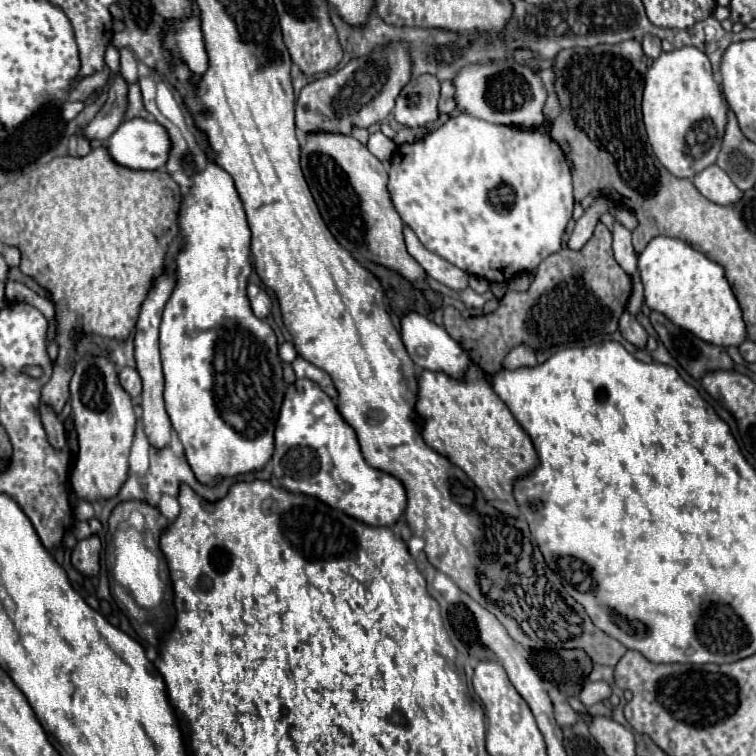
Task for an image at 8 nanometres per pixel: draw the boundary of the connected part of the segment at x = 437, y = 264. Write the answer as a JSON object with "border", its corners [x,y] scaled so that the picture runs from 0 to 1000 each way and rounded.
{"border":[[[533,299],[533,312],[536,312],[536,323],[538,323],[538,333],[560,352],[560,357],[581,370],[583,376],[599,381],[599,384],[612,384],[618,381],[618,360],[612,360],[610,354],[599,352],[597,347],[586,344],[583,339],[578,339],[575,333],[567,333],[557,320],[554,315],[549,312],[549,307],[541,302],[541,299]]]}

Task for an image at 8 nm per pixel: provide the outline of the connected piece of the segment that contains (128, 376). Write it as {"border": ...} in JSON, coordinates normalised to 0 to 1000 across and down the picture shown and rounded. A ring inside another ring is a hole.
{"border":[[[163,487],[157,489],[157,503],[160,503],[160,511],[173,521],[173,526],[181,526],[187,524],[187,497],[179,487]]]}

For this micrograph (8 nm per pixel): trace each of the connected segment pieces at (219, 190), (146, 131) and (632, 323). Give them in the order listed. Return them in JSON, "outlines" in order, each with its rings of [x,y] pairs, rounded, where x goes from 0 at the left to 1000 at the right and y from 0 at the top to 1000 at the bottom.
{"outlines":[[[[274,212],[274,222],[271,228],[258,225],[258,230],[253,233],[253,238],[258,241],[253,249],[250,259],[242,259],[242,275],[239,275],[239,286],[237,286],[237,302],[242,304],[242,320],[239,320],[239,333],[234,339],[234,376],[231,384],[224,394],[224,399],[218,402],[216,410],[216,423],[213,423],[213,434],[210,434],[210,458],[213,458],[213,476],[216,476],[216,495],[218,495],[218,537],[221,537],[221,548],[226,553],[229,566],[237,574],[237,582],[245,593],[245,606],[250,608],[250,616],[255,619],[255,624],[261,624],[261,630],[266,630],[266,635],[282,635],[282,640],[290,632],[298,630],[311,630],[311,627],[321,627],[321,624],[332,624],[332,622],[345,622],[353,608],[361,603],[361,569],[364,569],[364,558],[369,553],[369,542],[374,534],[374,524],[380,516],[380,508],[374,505],[374,479],[369,474],[369,455],[364,447],[361,434],[340,421],[332,413],[324,381],[327,381],[327,368],[332,362],[332,344],[329,344],[329,320],[332,320],[332,307],[327,299],[327,288],[319,272],[319,265],[313,259],[311,243],[306,238],[306,233],[292,225],[282,212]]],[[[165,159],[142,185],[147,209],[176,225],[208,225],[218,220],[226,198],[221,172],[202,159]]],[[[829,410],[824,413],[824,418],[819,422],[819,438],[829,452],[840,455],[843,460],[853,460],[853,455],[856,455],[856,439],[843,426],[843,421],[835,418]]]]}

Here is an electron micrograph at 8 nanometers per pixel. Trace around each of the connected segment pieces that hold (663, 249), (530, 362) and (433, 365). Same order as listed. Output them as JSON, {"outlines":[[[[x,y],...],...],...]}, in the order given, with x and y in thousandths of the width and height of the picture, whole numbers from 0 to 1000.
{"outlines":[[[[869,312],[845,336],[845,362],[853,378],[853,402],[880,415],[893,431],[917,439],[946,458],[978,458],[988,447],[975,394],[959,370],[956,354],[898,315]]],[[[687,455],[681,458],[665,476],[665,484],[673,487],[673,489],[681,489],[681,487],[689,487],[689,484],[708,484],[710,476],[708,476],[708,466],[702,463],[702,458],[697,455]]],[[[536,413],[530,418],[530,447],[533,447],[533,455],[536,455],[544,476],[554,487],[589,492],[599,500],[610,500],[615,495],[615,489],[620,487],[620,471],[610,460],[610,455],[602,452],[586,431],[578,431],[575,426],[570,426],[565,418],[560,418],[554,413]]]]}

